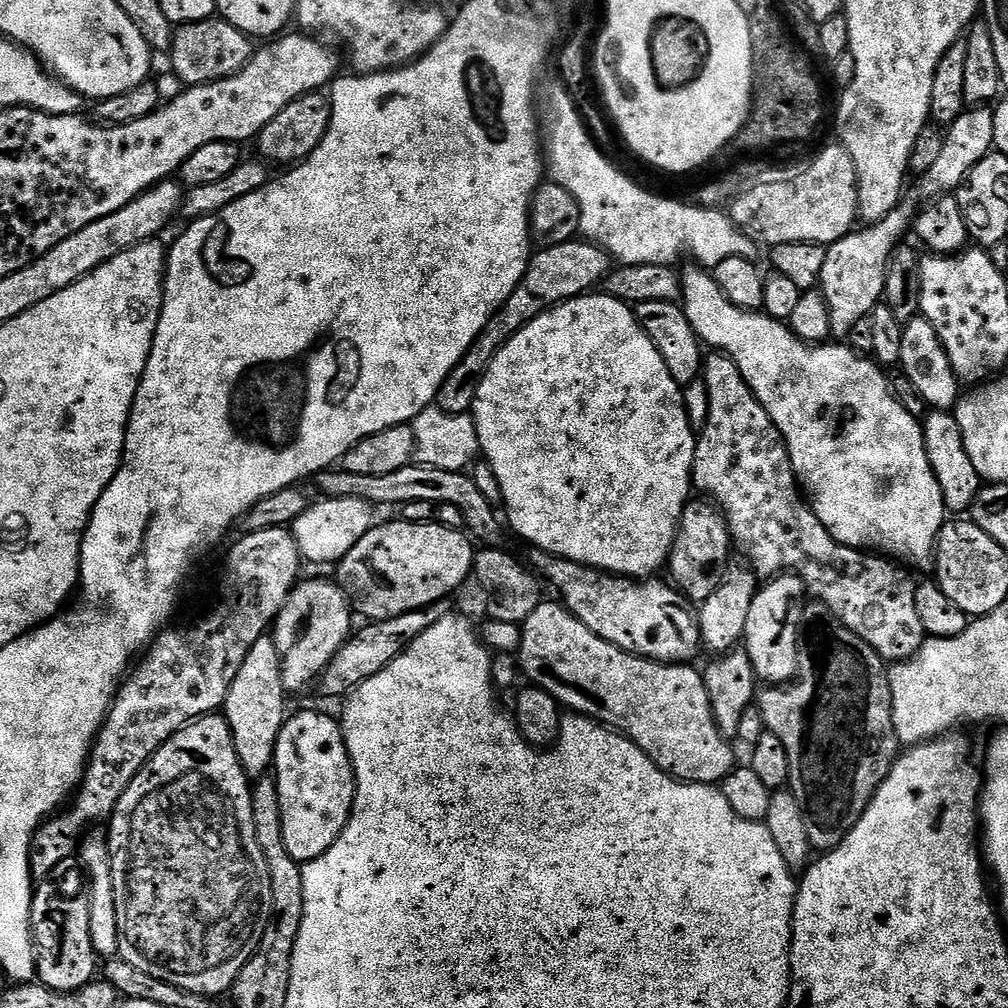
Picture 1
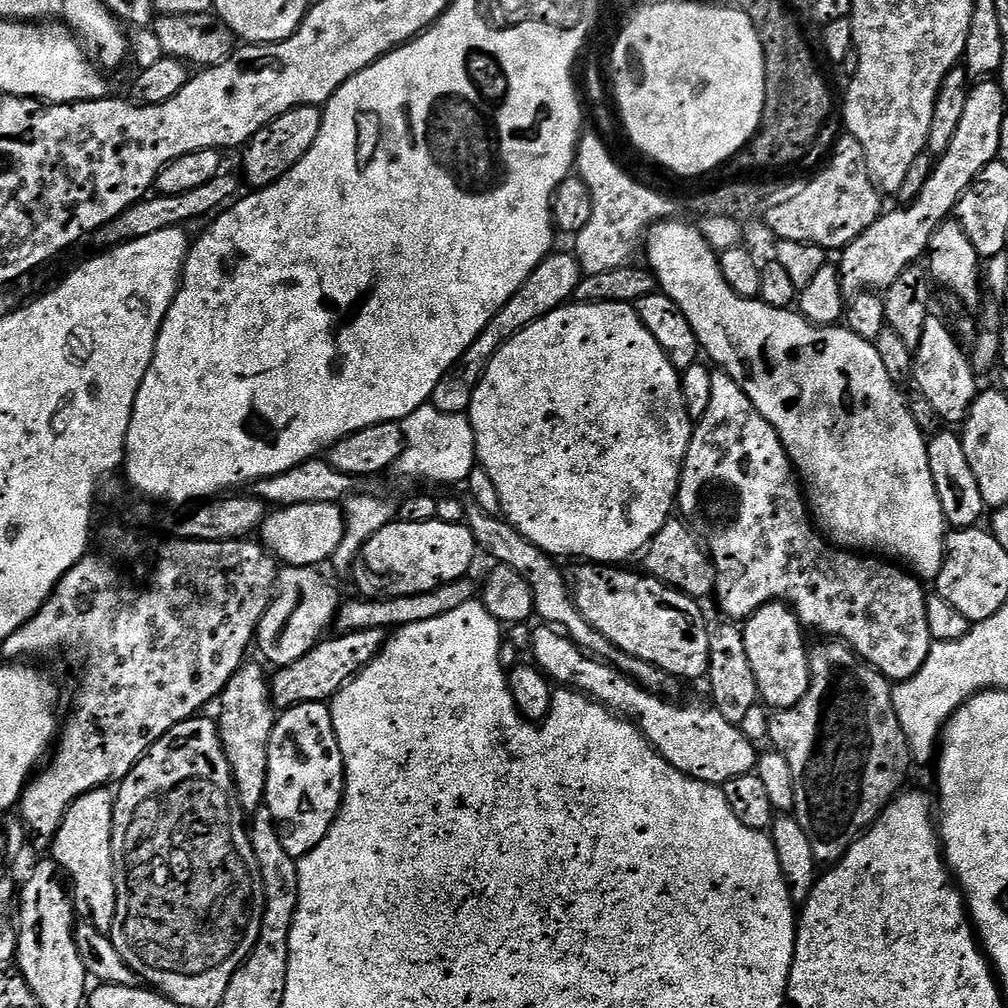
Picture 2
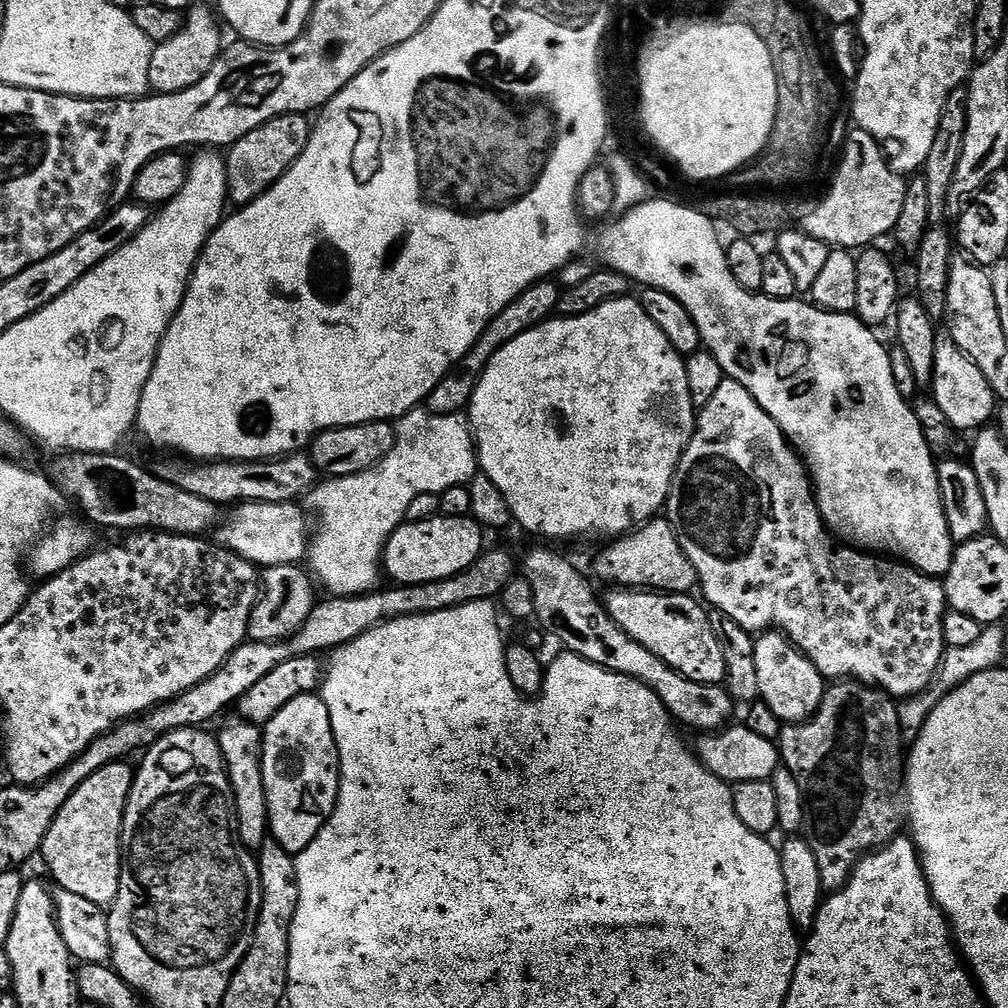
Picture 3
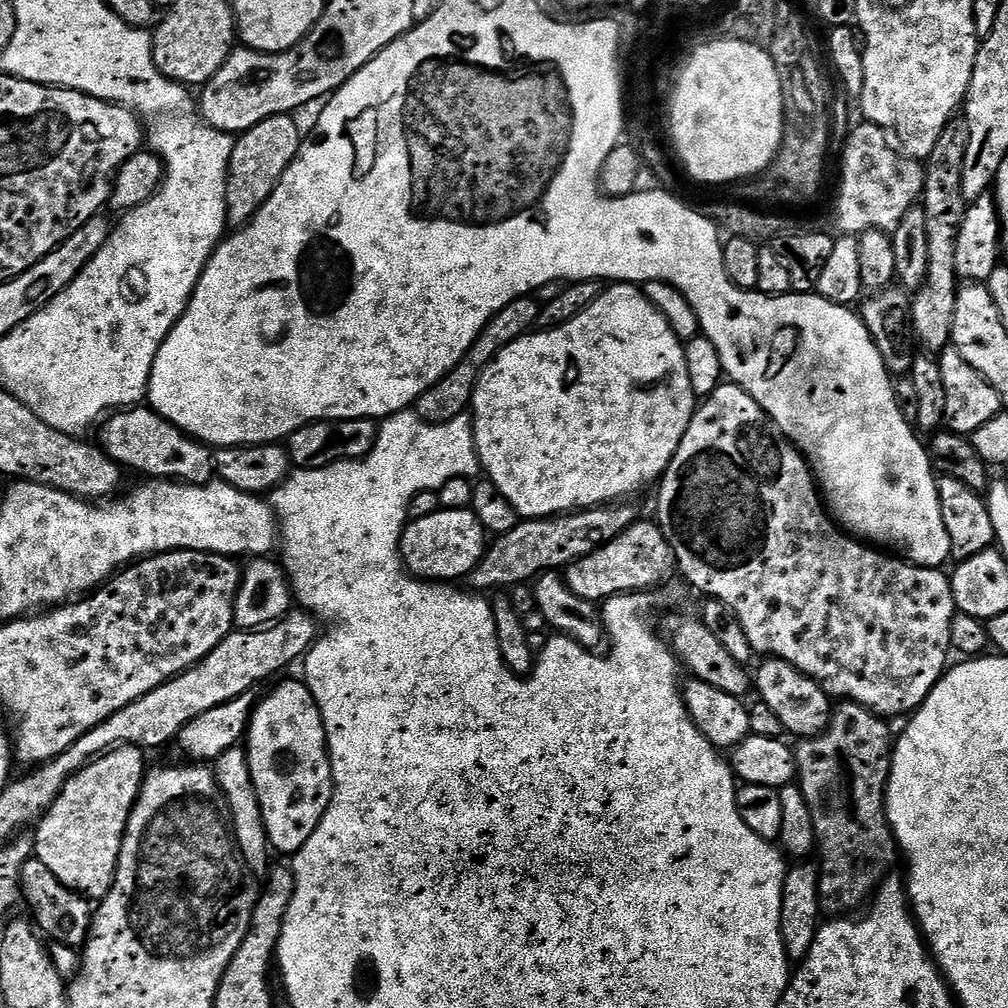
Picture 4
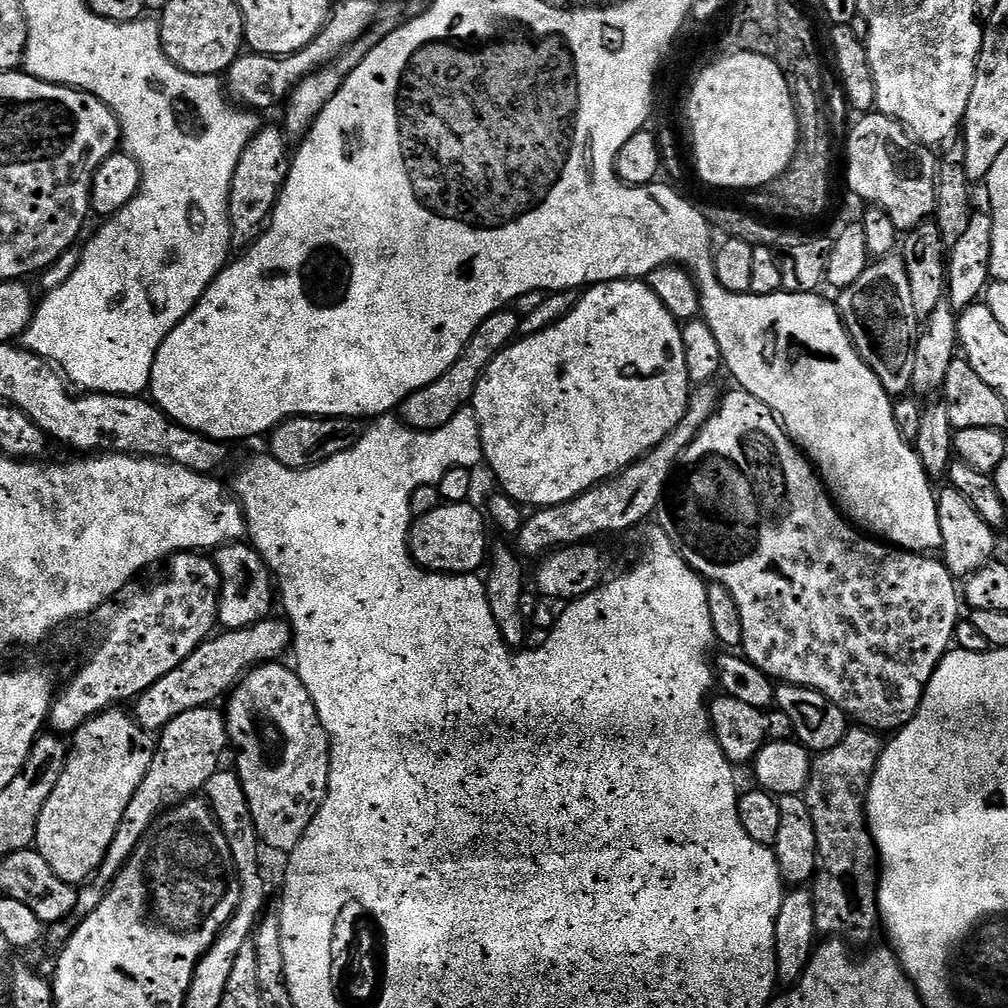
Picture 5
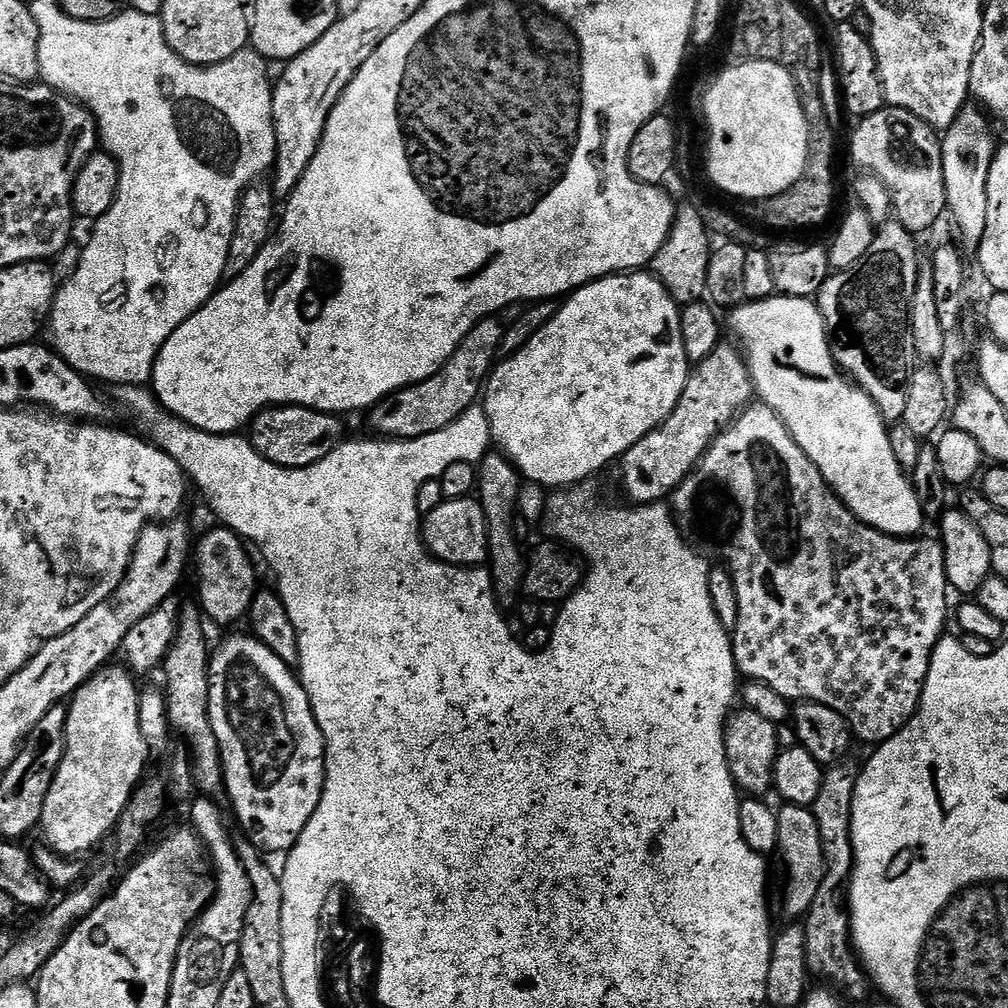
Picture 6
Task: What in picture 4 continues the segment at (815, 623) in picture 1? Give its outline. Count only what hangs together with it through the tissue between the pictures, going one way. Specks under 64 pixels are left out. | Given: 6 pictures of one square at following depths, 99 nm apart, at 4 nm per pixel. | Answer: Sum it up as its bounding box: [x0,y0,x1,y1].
[795,702,898,918]

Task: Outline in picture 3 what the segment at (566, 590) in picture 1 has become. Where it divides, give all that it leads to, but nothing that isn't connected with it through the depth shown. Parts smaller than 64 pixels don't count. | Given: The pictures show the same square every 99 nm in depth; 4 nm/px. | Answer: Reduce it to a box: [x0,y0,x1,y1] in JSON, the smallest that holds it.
[606,588,725,684]

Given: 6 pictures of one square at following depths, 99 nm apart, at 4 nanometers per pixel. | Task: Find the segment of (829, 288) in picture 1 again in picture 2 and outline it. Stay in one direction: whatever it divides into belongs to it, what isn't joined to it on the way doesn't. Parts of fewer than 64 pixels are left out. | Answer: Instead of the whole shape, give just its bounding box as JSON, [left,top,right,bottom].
[838,78,1006,297]

